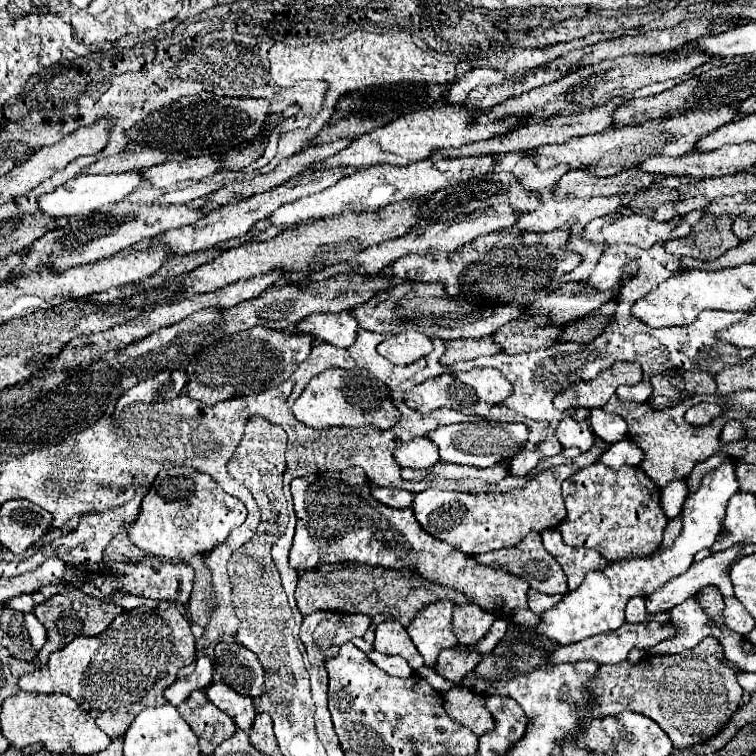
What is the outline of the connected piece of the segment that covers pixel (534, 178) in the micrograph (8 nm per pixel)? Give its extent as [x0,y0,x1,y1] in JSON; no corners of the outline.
[513,159,569,195]

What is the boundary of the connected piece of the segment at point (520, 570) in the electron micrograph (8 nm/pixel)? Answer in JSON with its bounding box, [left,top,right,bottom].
[471,535,567,595]

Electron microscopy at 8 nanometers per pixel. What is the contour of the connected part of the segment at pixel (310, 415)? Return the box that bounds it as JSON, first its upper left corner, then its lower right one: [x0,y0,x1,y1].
[293,369,401,429]

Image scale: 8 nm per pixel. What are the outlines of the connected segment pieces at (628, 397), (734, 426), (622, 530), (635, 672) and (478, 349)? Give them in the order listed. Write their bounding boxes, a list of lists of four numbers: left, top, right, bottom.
[[617,381,651,403],[721,419,747,445],[559,463,667,561],[587,637,743,749],[441,339,501,365]]

